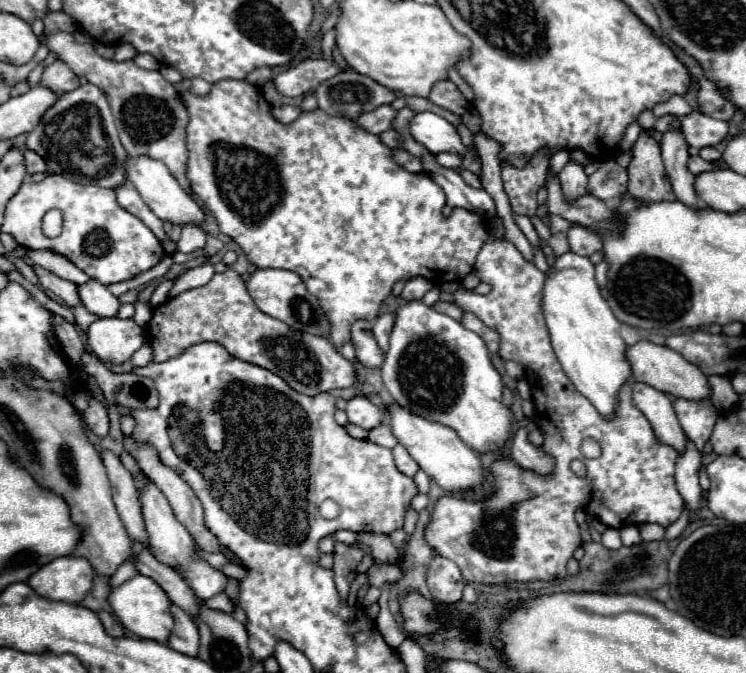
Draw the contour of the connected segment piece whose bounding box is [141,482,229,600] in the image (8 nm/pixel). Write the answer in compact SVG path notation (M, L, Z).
M151 482L145 492L141 494L141 506L143 506L143 520L145 520L145 528L149 534L149 552L163 564L175 568L189 584L189 588L195 592L195 596L199 600L209 600L221 592L225 592L227 586L227 576L209 566L203 558L197 556L197 548L195 542L191 538L191 534L187 532L187 528L183 528L183 524L179 524L179 520L173 516L171 506L167 504L165 496L159 492L159 488Z

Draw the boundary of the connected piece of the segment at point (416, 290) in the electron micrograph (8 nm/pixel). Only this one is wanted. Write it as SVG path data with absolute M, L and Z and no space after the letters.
M417 276L417 278L411 278L411 280L405 282L405 288L403 288L401 296L407 298L407 300L421 300L431 288L433 288L433 284L427 278Z

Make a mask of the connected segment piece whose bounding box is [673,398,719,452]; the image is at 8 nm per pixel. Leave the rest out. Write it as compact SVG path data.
M675 400L675 414L679 418L681 428L685 430L687 438L697 446L699 452L703 452L705 442L709 440L713 426L717 422L717 408L709 400L691 402L691 400Z

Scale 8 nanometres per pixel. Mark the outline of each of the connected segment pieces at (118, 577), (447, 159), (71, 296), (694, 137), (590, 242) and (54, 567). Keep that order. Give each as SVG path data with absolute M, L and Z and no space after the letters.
M133 556L131 560L127 560L127 562L123 562L123 564L119 566L119 570L111 576L109 586L111 586L111 588L117 588L117 586L121 586L123 582L127 582L129 578L133 578L133 576L137 576L137 574L139 574L139 570L135 568L135 556Z
M443 152L439 154L439 164L445 168L459 168L461 166L461 156L453 152Z
M35 266L35 274L37 274L41 286L47 292L55 294L57 298L61 298L67 306L71 306L71 308L81 306L81 300L79 300L79 294L77 294L77 286L73 282L67 282L63 278L59 278L59 276L55 276L55 274L39 268L39 266Z
M693 112L681 118L681 132L685 136L685 142L693 148L717 146L719 142L725 140L727 130L729 126L723 120L715 120L701 112Z
M571 226L569 230L569 244L571 252L579 252L579 256L591 256L597 250L603 250L603 240L597 232L585 226Z
M59 556L39 568L27 584L43 598L79 604L91 590L93 578L95 572L89 560L79 556Z

